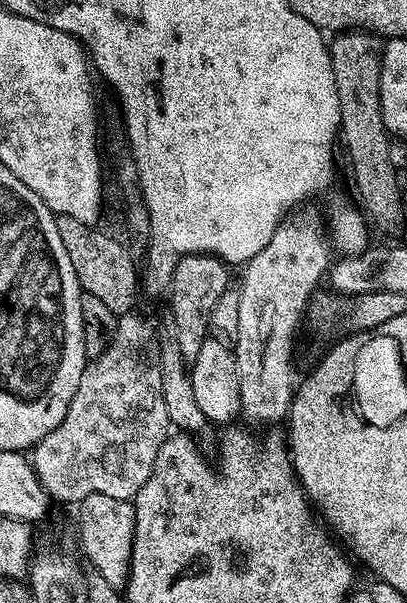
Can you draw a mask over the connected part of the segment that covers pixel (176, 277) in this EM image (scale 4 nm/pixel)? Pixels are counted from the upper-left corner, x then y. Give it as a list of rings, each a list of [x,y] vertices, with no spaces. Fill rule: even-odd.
[[[188,253],[177,263],[171,280],[169,317],[177,327],[177,343],[181,343],[184,362],[195,361],[201,352],[201,343],[207,341],[211,332],[213,307],[217,307],[221,295],[225,295],[225,291],[233,285],[230,272],[232,273],[232,270],[226,261],[210,253]]]

